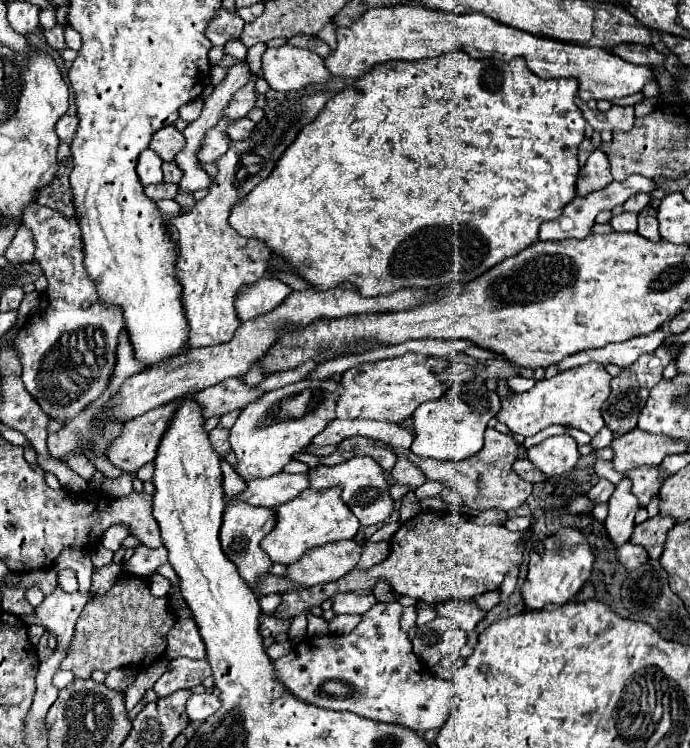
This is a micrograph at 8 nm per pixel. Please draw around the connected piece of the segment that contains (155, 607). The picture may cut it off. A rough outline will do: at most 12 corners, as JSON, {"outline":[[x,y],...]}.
{"outline":[[128,575],[88,599],[62,669],[150,667],[176,623]]}

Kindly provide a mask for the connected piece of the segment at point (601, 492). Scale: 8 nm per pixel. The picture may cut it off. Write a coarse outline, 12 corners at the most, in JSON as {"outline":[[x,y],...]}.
{"outline":[[606,479],[586,493],[592,507],[610,499],[614,485]]}

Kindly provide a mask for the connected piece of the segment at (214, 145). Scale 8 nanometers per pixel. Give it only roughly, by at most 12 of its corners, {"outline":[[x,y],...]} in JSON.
{"outline":[[230,119],[206,133],[198,149],[202,163],[214,163],[228,151]]}

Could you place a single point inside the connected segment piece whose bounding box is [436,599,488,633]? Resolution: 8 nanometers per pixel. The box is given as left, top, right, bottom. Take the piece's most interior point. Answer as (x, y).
(467, 614)

